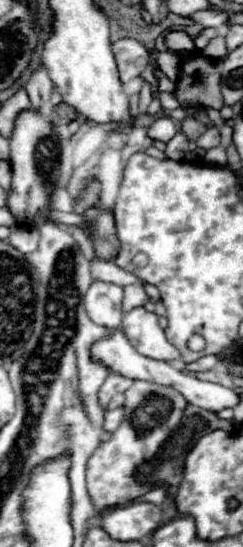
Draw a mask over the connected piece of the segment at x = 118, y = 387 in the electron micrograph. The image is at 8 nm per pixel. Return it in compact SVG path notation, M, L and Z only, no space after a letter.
M111 373L111 375L107 377L107 381L103 383L101 391L99 391L99 403L101 403L103 407L107 407L107 403L111 401L111 397L113 397L115 393L127 391L127 389L131 387L131 383L133 383L131 379L123 377L123 375L119 375L119 373Z

